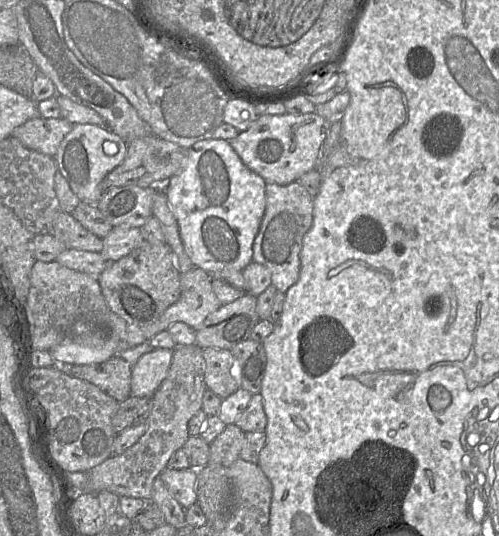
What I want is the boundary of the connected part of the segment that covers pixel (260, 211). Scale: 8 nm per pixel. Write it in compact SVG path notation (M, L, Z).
M204 139L196 142L192 147L186 150L185 164L182 169L173 177L171 177L165 184L159 185L158 188L163 188L169 201L169 205L175 215L180 237L182 239L184 248L194 266L208 272L209 274L217 273L223 270L239 270L243 269L252 262L253 243L259 231L265 209L266 209L266 182L265 180L249 169L238 156L236 151L231 146L230 142L224 139Z

